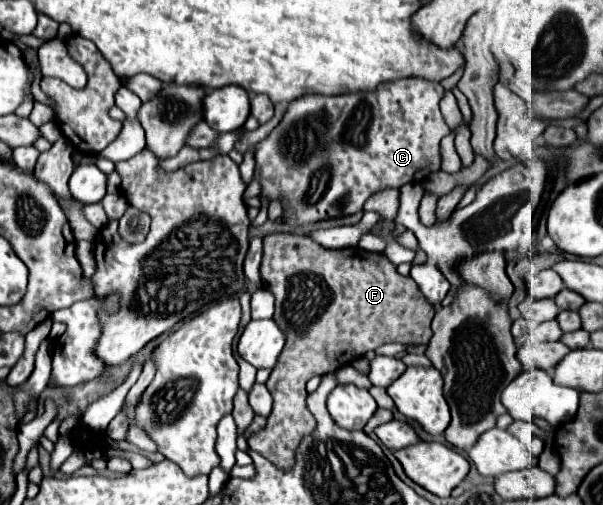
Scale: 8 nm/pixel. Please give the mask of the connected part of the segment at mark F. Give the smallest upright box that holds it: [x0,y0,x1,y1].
[248,234,434,468]

